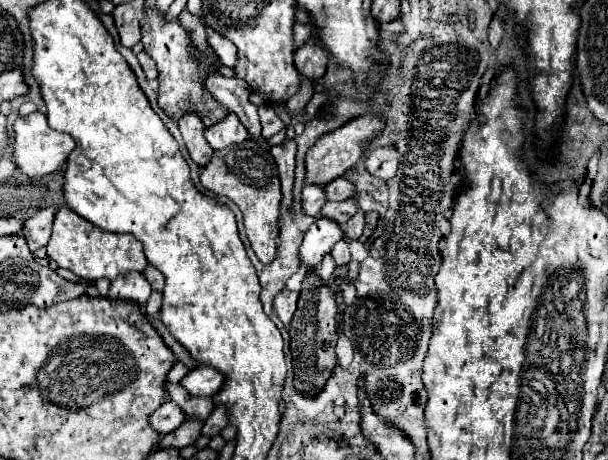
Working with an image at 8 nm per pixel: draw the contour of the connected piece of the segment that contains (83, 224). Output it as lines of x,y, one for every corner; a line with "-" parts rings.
61,207
55,213
53,233
47,243
47,255
49,259
57,263
57,267
69,269
85,281
101,279
101,277
107,277
109,281
113,281
121,273
143,271
147,267
141,241
137,241
133,235
119,235
119,233
103,231
91,225
87,219
83,219
75,211
71,211
69,207

